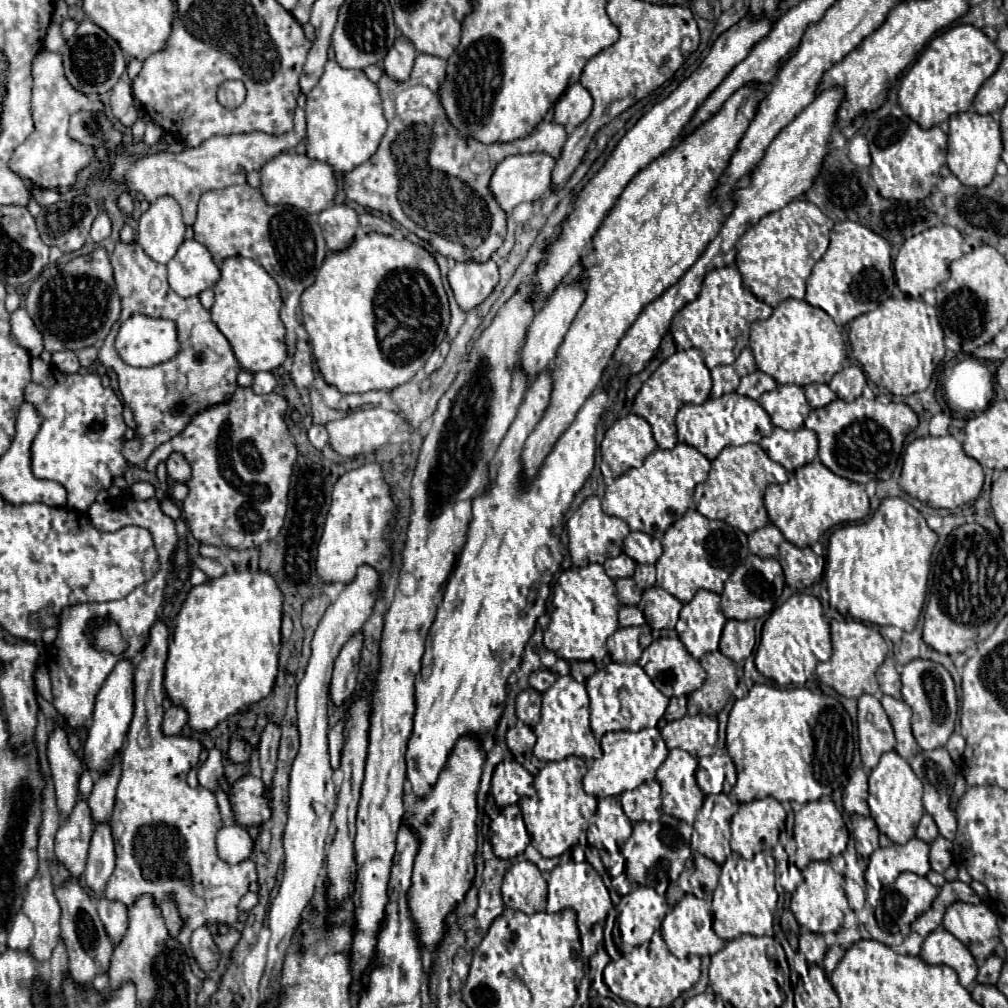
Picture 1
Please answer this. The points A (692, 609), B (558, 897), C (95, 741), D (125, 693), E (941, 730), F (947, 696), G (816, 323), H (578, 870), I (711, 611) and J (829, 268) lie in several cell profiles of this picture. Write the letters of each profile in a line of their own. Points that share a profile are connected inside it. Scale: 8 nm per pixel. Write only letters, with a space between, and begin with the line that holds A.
A I
B H
C D
E F
G
J

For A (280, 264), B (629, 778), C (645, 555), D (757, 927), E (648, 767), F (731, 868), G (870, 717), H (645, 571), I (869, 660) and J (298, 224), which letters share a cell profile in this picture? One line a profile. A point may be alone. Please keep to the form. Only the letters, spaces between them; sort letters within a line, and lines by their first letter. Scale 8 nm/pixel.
A J
B E
C
D F
G
H
I

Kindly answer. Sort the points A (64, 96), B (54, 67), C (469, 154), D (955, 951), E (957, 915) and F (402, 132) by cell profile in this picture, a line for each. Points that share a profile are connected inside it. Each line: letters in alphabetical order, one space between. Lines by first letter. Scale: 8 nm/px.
A B
C F
D
E

